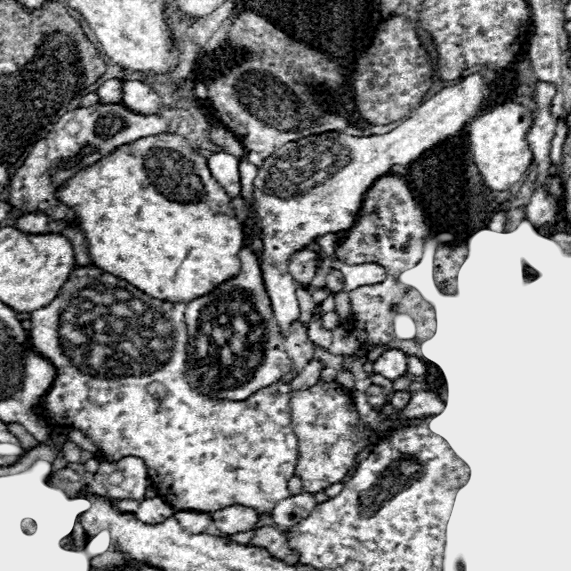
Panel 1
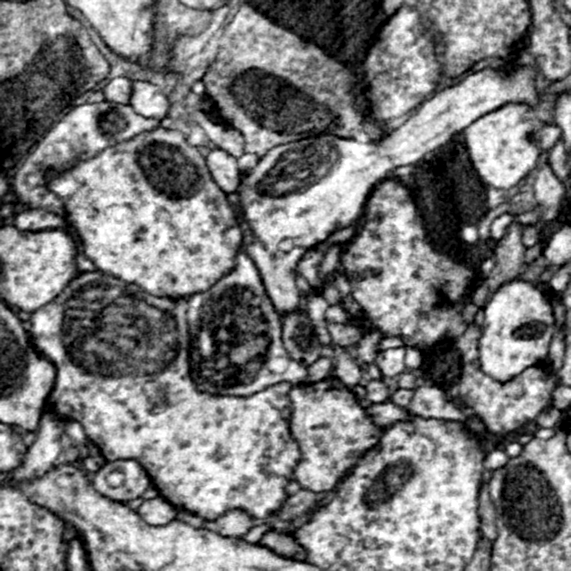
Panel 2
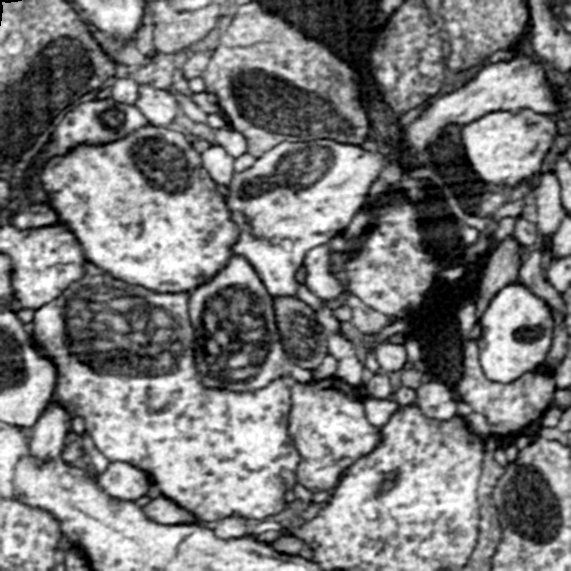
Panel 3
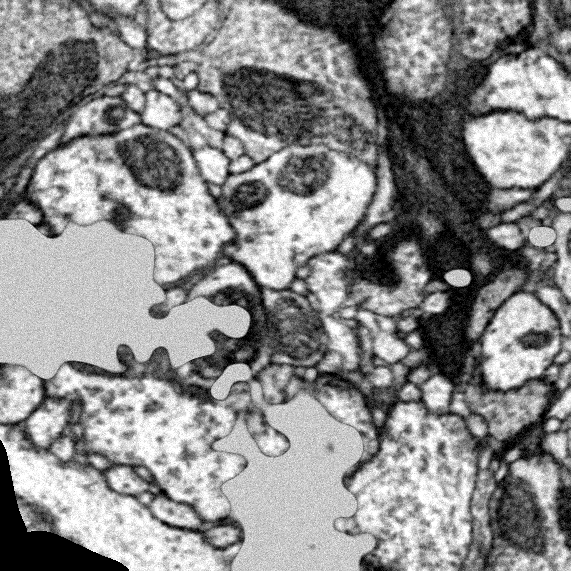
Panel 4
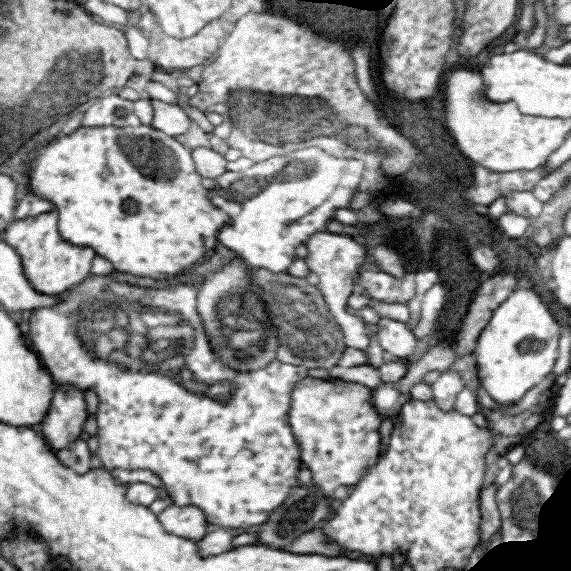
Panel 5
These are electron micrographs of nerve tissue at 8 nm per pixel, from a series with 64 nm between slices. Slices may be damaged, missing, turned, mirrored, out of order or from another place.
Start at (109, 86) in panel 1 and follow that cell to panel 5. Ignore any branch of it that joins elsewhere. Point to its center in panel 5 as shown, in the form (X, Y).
(145, 112)

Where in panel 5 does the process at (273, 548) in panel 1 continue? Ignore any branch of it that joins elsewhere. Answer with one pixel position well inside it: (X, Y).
(314, 543)

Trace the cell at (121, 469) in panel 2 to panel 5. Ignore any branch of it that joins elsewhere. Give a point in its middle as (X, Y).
(138, 494)

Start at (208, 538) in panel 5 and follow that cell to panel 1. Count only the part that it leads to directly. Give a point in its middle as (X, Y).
(237, 519)

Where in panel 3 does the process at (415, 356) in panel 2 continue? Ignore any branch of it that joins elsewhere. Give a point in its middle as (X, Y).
(415, 354)

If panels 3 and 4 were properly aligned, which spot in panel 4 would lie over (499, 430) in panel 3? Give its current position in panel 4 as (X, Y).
(495, 436)

